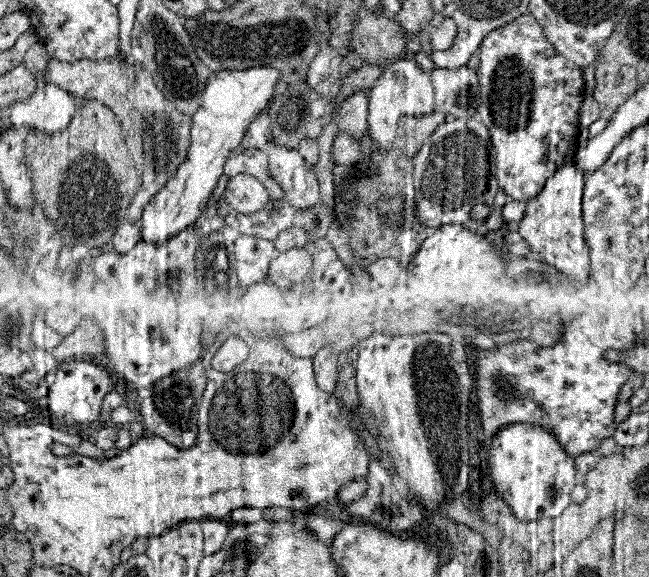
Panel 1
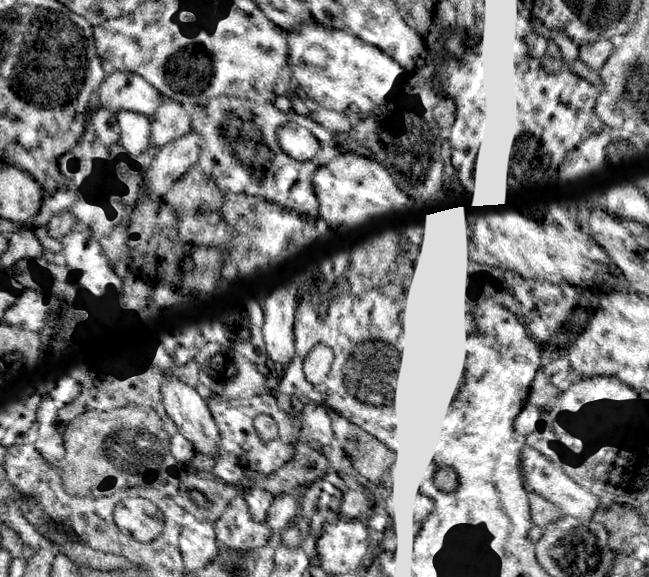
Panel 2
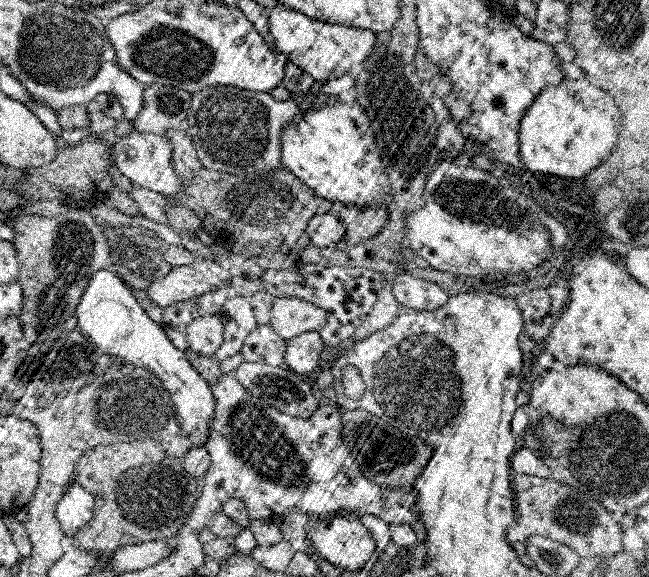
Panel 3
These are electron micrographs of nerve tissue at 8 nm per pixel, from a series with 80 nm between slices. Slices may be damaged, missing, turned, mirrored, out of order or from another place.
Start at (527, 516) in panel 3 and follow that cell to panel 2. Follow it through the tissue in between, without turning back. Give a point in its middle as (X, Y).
(545, 480)

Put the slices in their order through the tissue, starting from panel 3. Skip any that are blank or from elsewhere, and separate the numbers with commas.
3, 1, 2

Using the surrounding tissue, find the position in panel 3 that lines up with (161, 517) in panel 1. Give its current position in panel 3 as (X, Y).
(499, 510)

